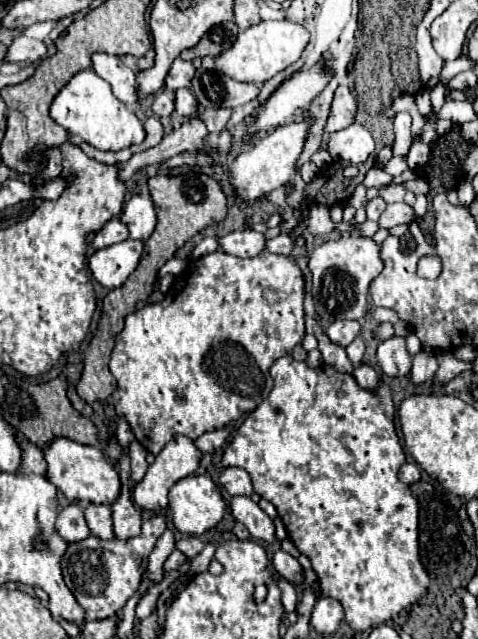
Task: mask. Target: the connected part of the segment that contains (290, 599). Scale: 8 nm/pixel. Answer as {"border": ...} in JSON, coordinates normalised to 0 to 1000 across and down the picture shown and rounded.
{"border":[[[582,908],[582,917],[590,923],[590,945],[594,945],[594,955],[598,958],[615,958],[619,955],[619,945],[623,945],[623,933],[619,933],[619,923],[611,914],[603,914],[598,908]]]}

